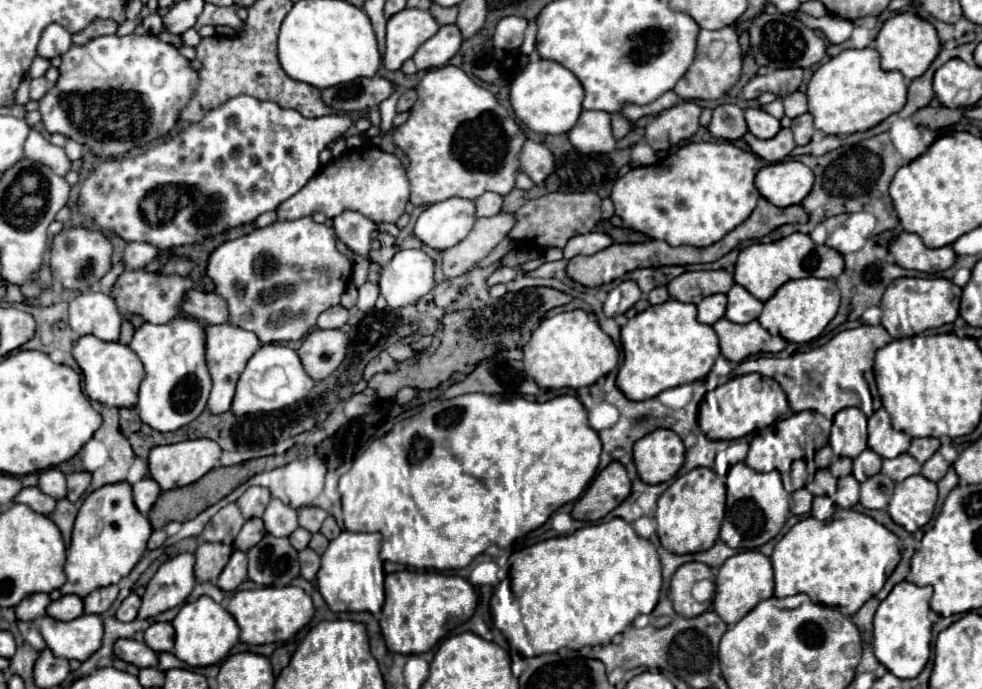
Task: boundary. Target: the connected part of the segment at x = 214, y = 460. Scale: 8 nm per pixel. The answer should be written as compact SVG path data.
M194 439L194 441L182 441L182 443L174 443L174 445L154 447L148 457L150 477L160 485L162 491L184 487L184 485L198 481L210 469L214 469L220 463L220 455L222 455L222 449L212 439Z

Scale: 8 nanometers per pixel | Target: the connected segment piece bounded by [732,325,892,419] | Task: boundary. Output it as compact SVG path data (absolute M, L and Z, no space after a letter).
M860 325L856 329L850 329L850 331L842 331L838 333L836 337L832 337L826 345L822 347L816 347L812 351L806 351L806 353L794 353L790 355L788 359L776 359L776 357L758 357L758 359L746 359L742 361L734 371L732 371L732 377L734 375L746 375L746 373L760 373L764 377L772 377L780 383L780 387L784 389L784 393L788 395L788 405L794 413L800 413L800 411L806 411L806 409L812 409L812 411L818 411L822 415L826 415L828 419L832 419L840 409L846 409L846 407L858 407L861 409L867 417L870 417L873 412L873 397L870 391L872 391L872 385L876 389L877 385L874 377L873 363L874 355L880 347L888 345L892 341L892 337L888 335L888 331L884 331L882 325Z

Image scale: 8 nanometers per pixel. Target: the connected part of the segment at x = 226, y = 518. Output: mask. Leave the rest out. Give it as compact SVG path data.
M230 503L226 507L222 507L204 527L202 537L208 543L226 543L232 545L236 535L240 533L244 525L244 517L240 515L236 503Z

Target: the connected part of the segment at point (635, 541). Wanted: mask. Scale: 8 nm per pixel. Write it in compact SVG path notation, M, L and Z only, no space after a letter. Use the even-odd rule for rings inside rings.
M620 517L582 527L572 535L546 539L518 551L514 557L509 575L494 589L490 609L494 627L504 633L510 647L522 657L552 653L562 647L582 649L586 645L606 645L638 615L652 613L659 601L662 568L656 547L648 539L638 537L632 525Z

